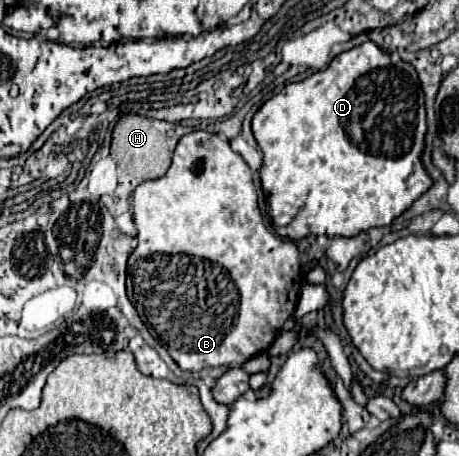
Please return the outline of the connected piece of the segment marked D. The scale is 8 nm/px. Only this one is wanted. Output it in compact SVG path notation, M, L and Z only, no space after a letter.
M367 41L363 45L357 45L341 55L337 55L331 65L325 71L313 73L311 77L289 83L281 93L273 95L253 117L253 135L263 151L263 165L259 169L261 175L261 189L271 209L271 219L275 233L287 239L301 239L307 235L327 235L327 237L355 237L361 231L367 231L371 227L389 225L395 217L399 217L405 209L413 205L413 201L423 195L431 187L431 179L425 173L421 165L421 151L423 151L423 137L427 131L425 121L425 103L423 103L423 91L419 85L417 71L409 63L397 63L393 65L389 55L381 51L373 41Z

